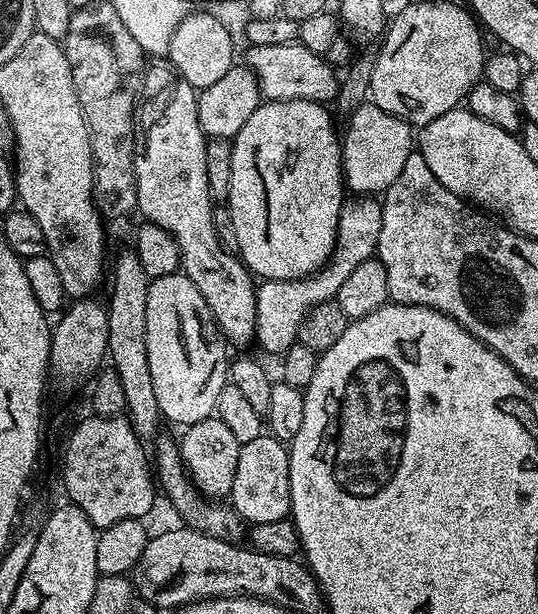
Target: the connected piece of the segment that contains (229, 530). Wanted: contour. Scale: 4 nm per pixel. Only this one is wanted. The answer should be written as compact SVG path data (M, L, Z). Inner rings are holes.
M160 434L154 440L153 447L153 475L157 480L157 487L160 492L167 494L169 502L175 506L175 511L180 515L182 522L195 531L205 533L214 539L224 539L230 543L242 540L245 535L245 523L235 514L234 510L222 507L222 502L212 501L210 498L200 495L191 481L191 476L187 473L187 466L183 463L183 458L179 452L179 444L173 438ZM159 439L159 440L158 440ZM227 510L227 511L226 511ZM244 527L244 531L243 531Z

